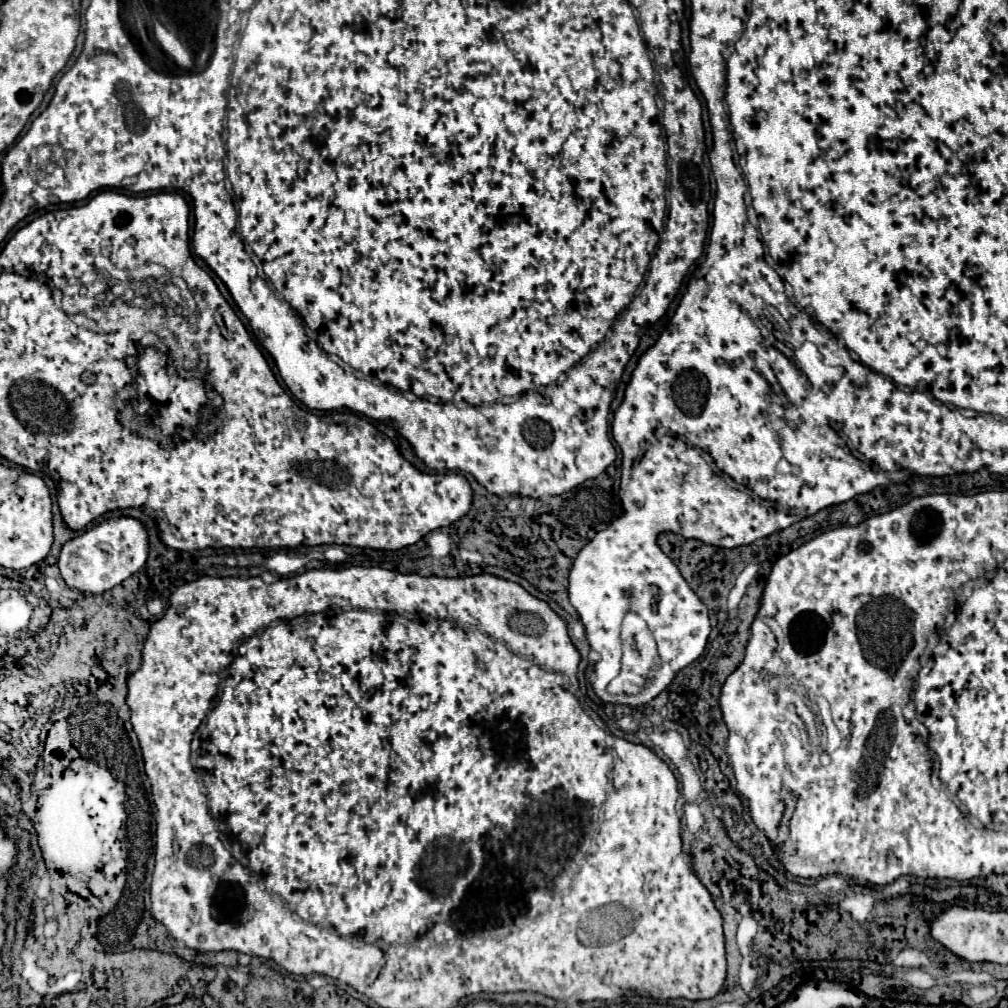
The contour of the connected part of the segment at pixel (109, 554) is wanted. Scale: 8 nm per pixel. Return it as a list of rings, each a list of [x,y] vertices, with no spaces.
[[[119,517],[119,519],[107,519],[93,529],[89,529],[87,535],[87,551],[85,551],[85,565],[83,573],[75,575],[75,589],[91,595],[101,595],[115,585],[123,583],[127,577],[137,573],[145,561],[147,561],[147,531],[141,521],[133,517]]]

